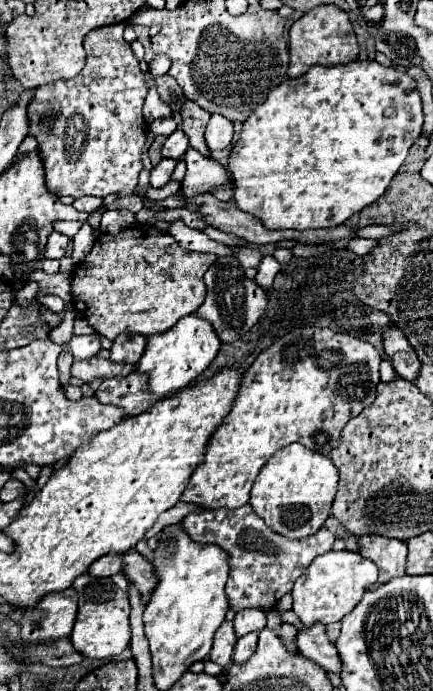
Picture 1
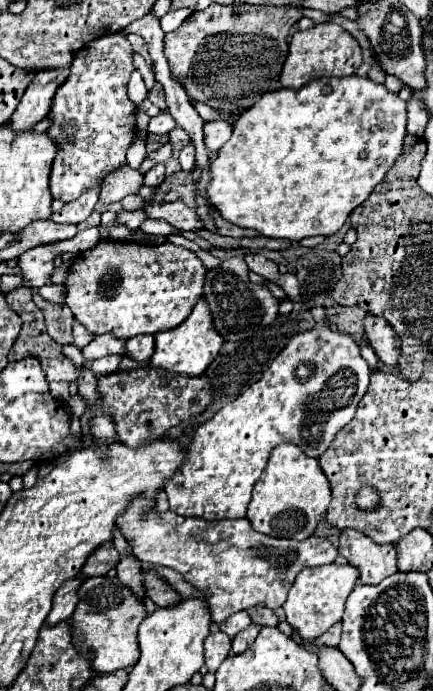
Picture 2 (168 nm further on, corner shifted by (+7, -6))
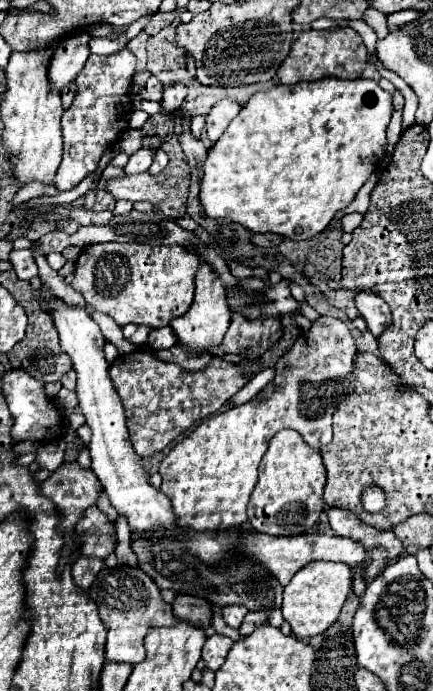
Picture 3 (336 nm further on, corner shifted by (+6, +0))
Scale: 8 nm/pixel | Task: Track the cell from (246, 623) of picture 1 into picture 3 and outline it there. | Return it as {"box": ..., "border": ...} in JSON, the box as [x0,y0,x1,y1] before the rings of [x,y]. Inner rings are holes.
{"box":[221,605,247,627],"border":[[[229,605],[229,607],[223,607],[221,609],[223,613],[223,619],[229,627],[239,627],[243,617],[247,615],[247,607],[241,607],[241,605]]]}

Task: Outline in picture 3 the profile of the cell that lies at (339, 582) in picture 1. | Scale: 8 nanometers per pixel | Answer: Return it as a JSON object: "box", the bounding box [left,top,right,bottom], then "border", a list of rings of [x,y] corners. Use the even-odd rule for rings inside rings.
{"box":[283,561,353,639],"border":[[[317,561],[309,563],[305,569],[297,571],[297,575],[289,581],[289,585],[283,591],[283,617],[291,625],[291,631],[295,637],[305,639],[313,635],[321,635],[327,631],[339,617],[343,603],[351,591],[353,573],[343,563],[333,561]]]}

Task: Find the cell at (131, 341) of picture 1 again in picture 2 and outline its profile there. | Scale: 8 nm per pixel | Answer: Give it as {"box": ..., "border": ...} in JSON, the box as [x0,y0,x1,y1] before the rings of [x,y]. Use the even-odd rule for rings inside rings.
{"box":[124,337,154,361],"border":[[[132,337],[126,341],[126,353],[124,357],[130,357],[132,361],[148,361],[152,355],[154,337]]]}

